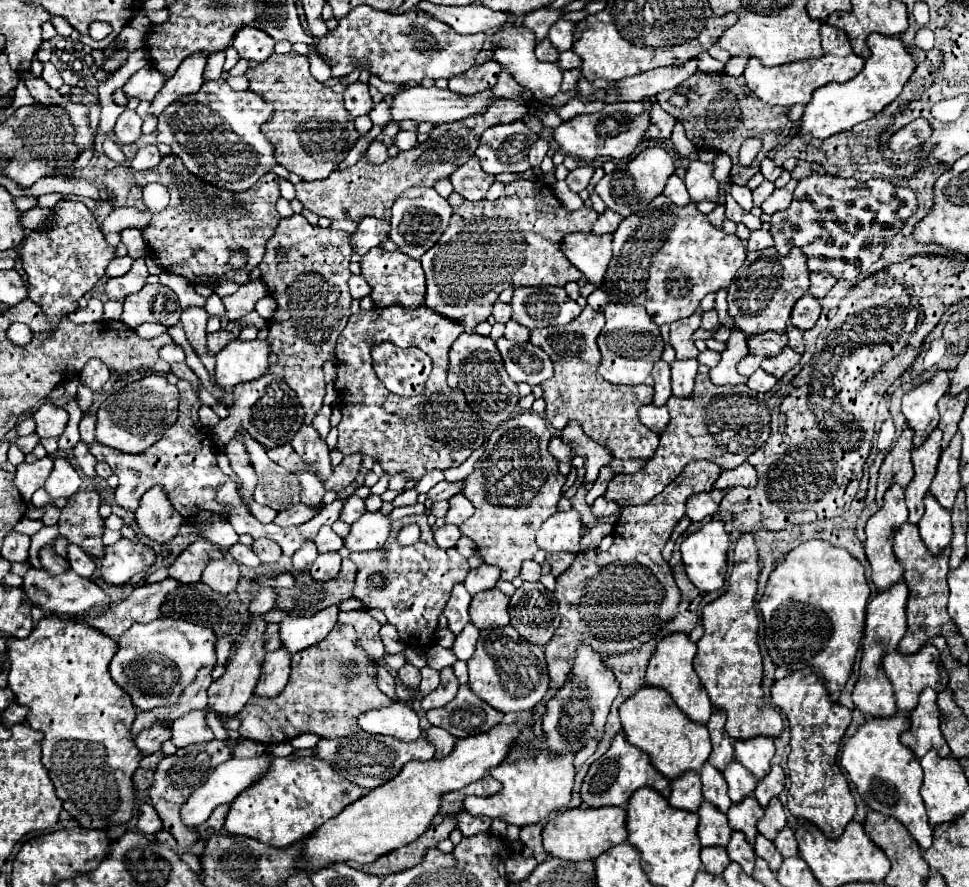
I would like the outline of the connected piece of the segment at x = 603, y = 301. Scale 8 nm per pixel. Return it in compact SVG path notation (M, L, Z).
M594 290L594 292L588 296L588 304L590 304L594 310L604 310L606 304L608 304L608 296L606 296L602 290Z

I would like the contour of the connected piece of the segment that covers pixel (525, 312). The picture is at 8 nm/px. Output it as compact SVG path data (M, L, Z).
M548 286L548 290L514 290L510 306L512 320L526 326L528 330L562 326L582 312L582 308L568 298L564 288L556 286Z

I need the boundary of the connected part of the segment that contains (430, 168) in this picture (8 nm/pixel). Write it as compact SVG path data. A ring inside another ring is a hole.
M496 98L484 114L476 114L476 118L464 118L460 122L440 124L434 126L430 132L430 138L416 144L410 150L402 150L396 158L388 158L384 164L374 166L366 158L358 160L354 166L346 170L334 170L326 180L320 182L298 182L296 198L302 202L304 208L312 210L318 216L326 216L328 220L348 218L358 222L364 216L374 216L380 220L390 220L390 208L396 198L412 188L412 186L434 186L442 178L450 178L452 172L456 172L464 162L468 162L474 156L474 150L478 148L480 134L494 126L504 122L516 122L524 114L528 114L528 108L522 102L508 100L508 98Z

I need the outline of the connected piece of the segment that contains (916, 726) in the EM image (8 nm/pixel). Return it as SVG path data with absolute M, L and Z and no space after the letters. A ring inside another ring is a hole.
M924 688L918 706L910 712L910 728L900 734L900 742L908 746L916 758L922 758L930 748L936 748L940 756L950 756L950 748L940 732L940 712L936 706L936 692Z

